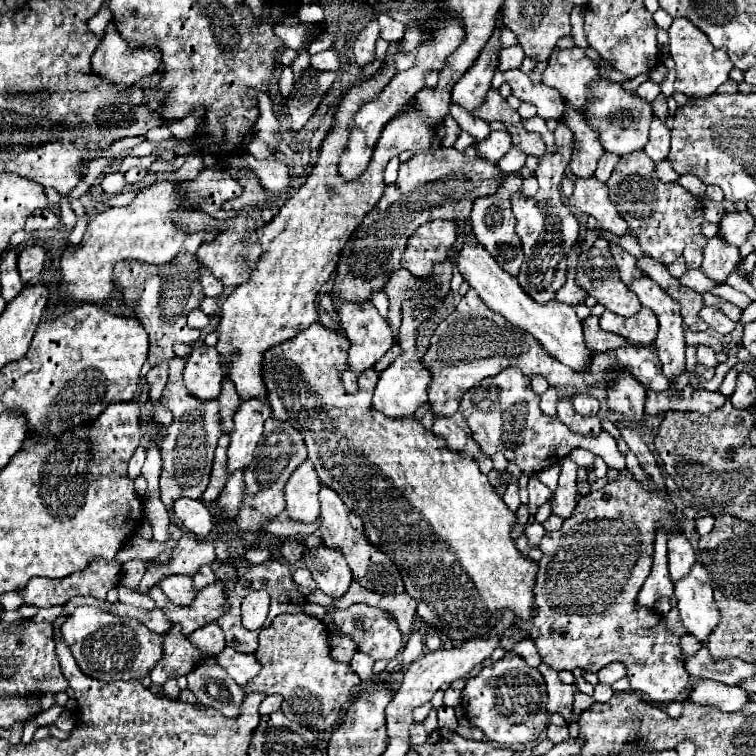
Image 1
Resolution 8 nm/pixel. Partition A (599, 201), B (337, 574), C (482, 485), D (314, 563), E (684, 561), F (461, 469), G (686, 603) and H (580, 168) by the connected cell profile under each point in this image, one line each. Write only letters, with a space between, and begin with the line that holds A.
A
B D
C F
E
G
H

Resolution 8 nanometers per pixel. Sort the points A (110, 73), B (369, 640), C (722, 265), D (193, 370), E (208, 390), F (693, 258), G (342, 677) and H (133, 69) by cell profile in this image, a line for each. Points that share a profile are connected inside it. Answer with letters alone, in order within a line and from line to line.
A H
B
C
D E
F
G

